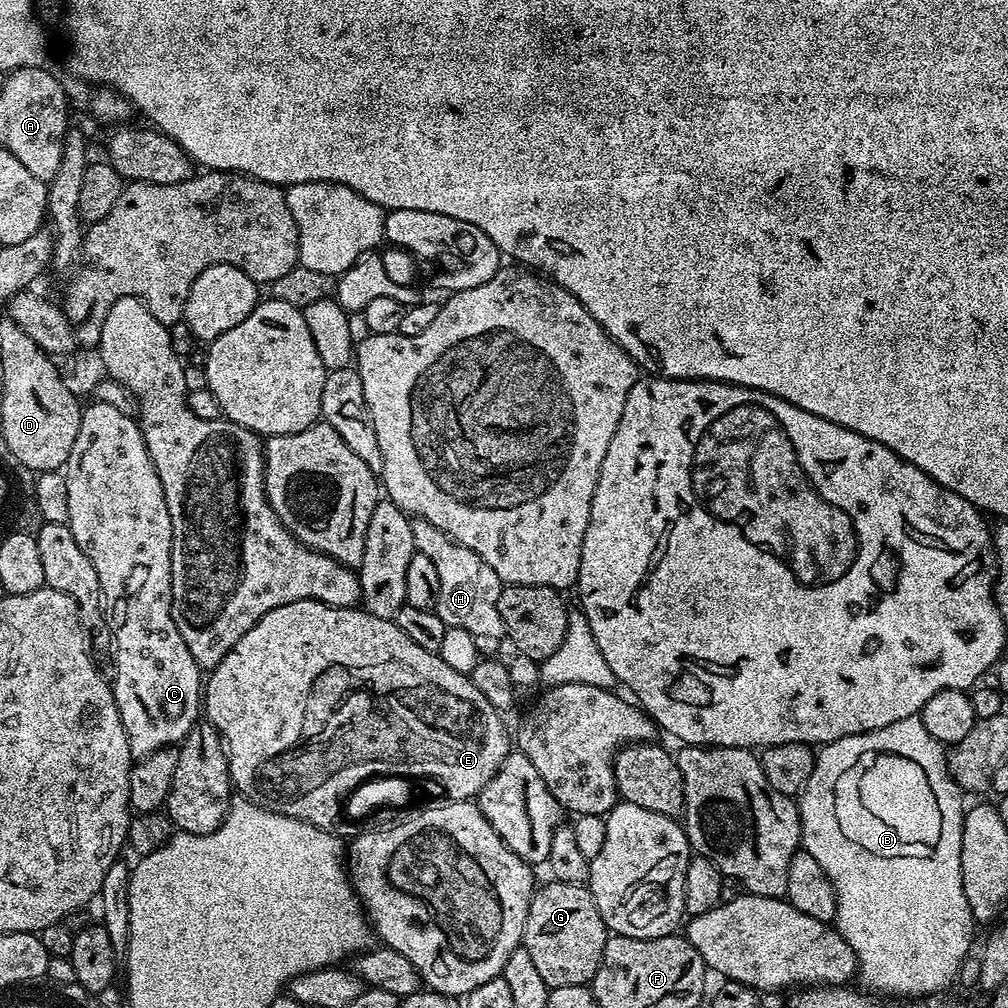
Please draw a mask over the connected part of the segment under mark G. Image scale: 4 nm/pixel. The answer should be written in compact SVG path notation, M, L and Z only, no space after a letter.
M553 879L547 883L541 883L532 893L522 946L526 954L530 954L542 982L546 982L549 989L591 985L594 974L598 974L610 935L602 914L598 914L592 891L584 884Z

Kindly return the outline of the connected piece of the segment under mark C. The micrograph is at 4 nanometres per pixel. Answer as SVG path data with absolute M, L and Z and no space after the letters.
M99 402L85 407L80 414L78 438L74 438L74 450L70 450L70 458L63 469L66 478L66 495L70 497L70 518L68 528L74 534L74 542L82 546L82 554L94 562L94 570L98 570L98 582L106 605L106 628L112 631L112 648L116 651L116 677L110 683L114 702L118 706L118 714L122 718L122 726L126 730L128 745L133 757L143 758L154 754L160 748L179 745L188 737L188 732L202 716L202 670L194 662L194 656L178 634L178 626L174 626L172 617L172 527L170 526L170 510L166 510L166 498L162 494L162 482L158 482L158 474L154 470L154 462L146 450L146 442L140 433L140 425L132 416L122 414L118 406L110 406Z

